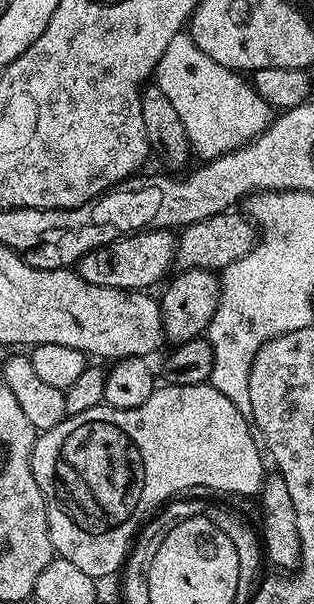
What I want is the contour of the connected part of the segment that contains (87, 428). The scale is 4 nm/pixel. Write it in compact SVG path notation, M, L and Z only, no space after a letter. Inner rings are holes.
M160 384L153 389L150 397L142 404L138 404L138 408L114 408L107 404L101 404L94 408L86 408L86 412L69 413L54 428L37 433L36 443L32 449L32 471L34 472L34 480L38 480L38 488L46 500L53 551L59 557L70 560L70 564L82 568L82 572L86 572L86 576L103 580L103 578L110 577L112 573L115 575L123 567L124 559L127 558L142 523L153 511L163 507L169 500L175 499L185 492L192 492L195 486L201 486L204 490L217 490L220 494L259 495L260 487L264 485L266 477L263 457L265 458L265 455L262 453L261 443L258 441L249 419L244 418L242 412L238 412L238 408L234 408L234 404L230 404L230 400L226 400L226 396L222 396L222 392L218 392L218 388L214 388L211 384L203 386Z

